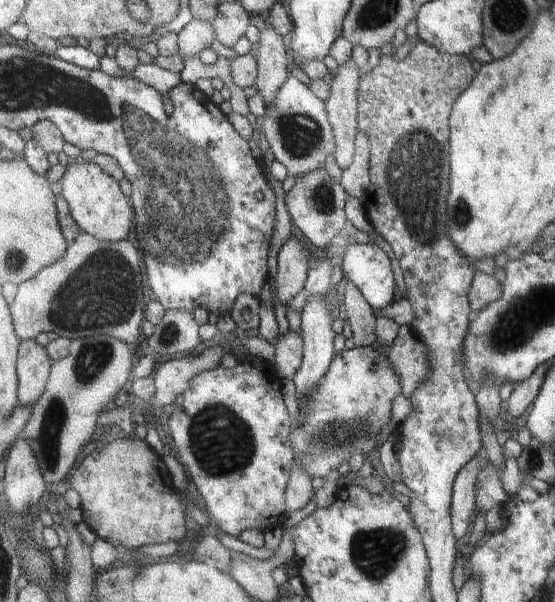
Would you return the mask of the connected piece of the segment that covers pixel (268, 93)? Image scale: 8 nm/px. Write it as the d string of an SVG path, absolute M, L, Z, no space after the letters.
M268 28L262 32L258 42L257 62L259 76L256 88L263 97L266 106L269 106L281 86L290 77L291 58L289 55L288 40Z

